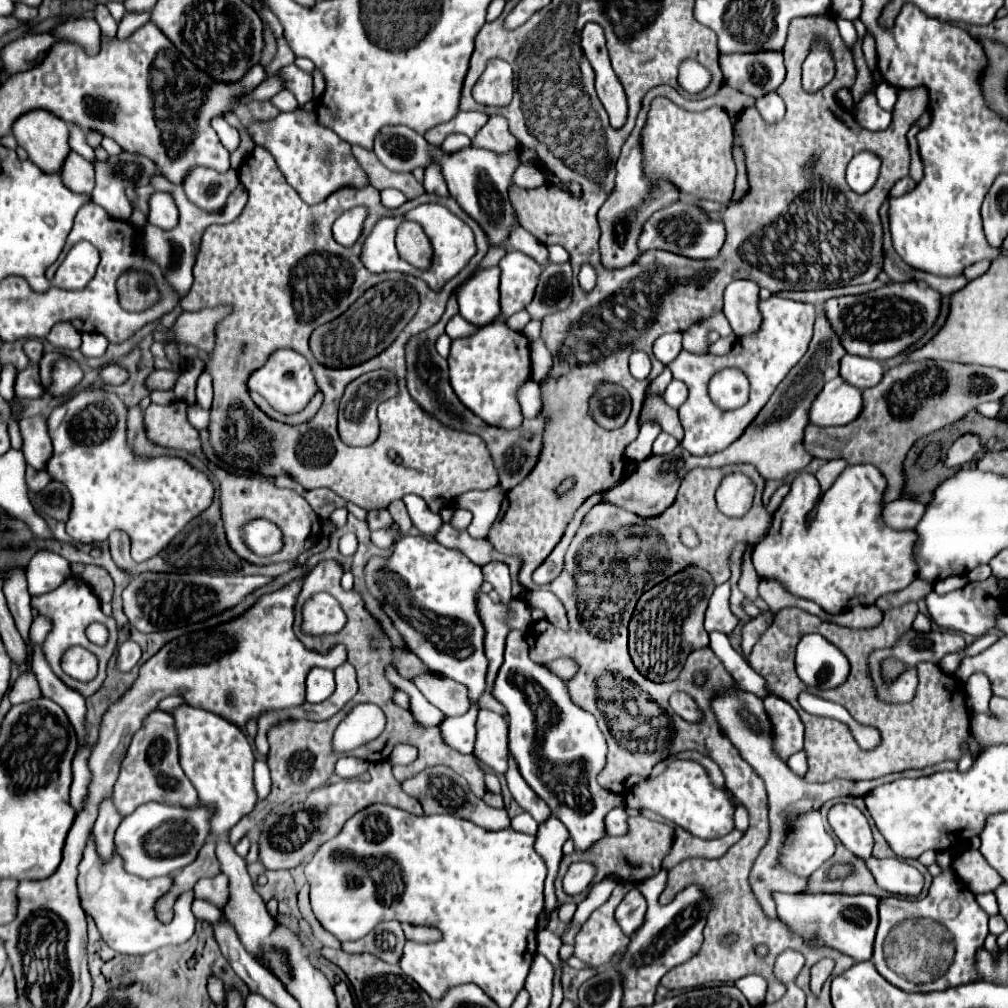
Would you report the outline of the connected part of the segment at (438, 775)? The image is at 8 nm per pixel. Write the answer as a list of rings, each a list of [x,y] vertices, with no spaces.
[[[433,766],[423,770],[423,774],[417,774],[415,778],[411,778],[409,782],[401,784],[403,792],[417,798],[425,810],[427,816],[431,814],[451,814],[463,820],[469,820],[485,830],[503,830],[509,826],[509,816],[505,810],[497,810],[487,806],[481,798],[477,798],[471,790],[469,784],[465,782],[465,778],[461,778],[459,774],[455,774],[451,768],[447,766]]]

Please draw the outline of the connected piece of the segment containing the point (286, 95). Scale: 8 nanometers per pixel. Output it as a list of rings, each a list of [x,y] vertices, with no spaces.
[[[281,90],[279,94],[275,94],[273,98],[269,98],[269,102],[275,106],[275,108],[279,108],[281,112],[289,112],[289,110],[295,110],[299,104],[297,104],[297,100],[295,100],[295,96],[291,94],[291,92],[287,92],[287,90]]]

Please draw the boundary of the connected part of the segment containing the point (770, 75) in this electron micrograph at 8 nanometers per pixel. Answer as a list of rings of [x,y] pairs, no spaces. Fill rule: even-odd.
[[[781,52],[757,54],[725,54],[719,58],[725,84],[739,88],[743,94],[761,98],[775,92],[785,80],[785,66]]]

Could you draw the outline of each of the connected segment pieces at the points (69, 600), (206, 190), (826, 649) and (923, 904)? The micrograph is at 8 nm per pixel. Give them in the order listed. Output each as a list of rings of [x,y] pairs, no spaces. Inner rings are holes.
[[[69,576],[61,586],[57,586],[55,590],[51,590],[51,592],[47,592],[47,594],[33,596],[31,608],[35,608],[41,616],[47,616],[47,618],[51,620],[51,624],[53,624],[51,630],[49,630],[49,634],[47,634],[47,638],[45,638],[45,642],[41,644],[43,656],[45,656],[45,660],[49,662],[51,670],[53,670],[67,686],[75,688],[75,690],[81,692],[83,696],[91,696],[91,694],[103,684],[106,678],[107,662],[109,662],[109,658],[113,656],[115,646],[117,646],[117,626],[115,626],[115,620],[113,620],[111,616],[105,616],[105,614],[101,612],[101,604],[99,604],[97,596],[91,592],[91,588],[89,588],[81,578],[75,578],[75,576]],[[93,622],[101,622],[101,624],[107,626],[107,630],[109,630],[109,640],[107,640],[105,646],[97,646],[97,644],[89,642],[89,638],[85,636],[85,628],[87,628],[89,624],[93,624]],[[69,646],[83,646],[83,648],[91,650],[91,652],[97,656],[98,673],[93,680],[89,680],[89,682],[79,682],[79,680],[67,676],[67,674],[61,670],[59,660],[61,660],[61,654],[63,654]]]
[[[195,168],[185,180],[185,194],[191,204],[205,212],[219,212],[227,196],[237,188],[239,178],[235,170],[215,172],[209,168]]]
[[[807,634],[797,644],[797,676],[817,690],[841,686],[849,676],[847,656],[821,634]]]
[[[949,850],[937,852],[937,864],[943,868],[943,872],[933,878],[933,884],[931,884],[931,888],[929,888],[929,894],[927,894],[923,900],[901,900],[901,898],[897,898],[897,896],[887,896],[887,898],[881,898],[881,900],[879,900],[879,924],[876,931],[871,960],[873,960],[875,968],[879,970],[879,974],[883,974],[885,980],[889,980],[893,986],[899,986],[899,988],[906,992],[945,990],[945,988],[951,988],[951,986],[959,986],[959,984],[963,984],[963,982],[981,980],[979,974],[975,974],[975,966],[973,966],[973,964],[975,964],[975,950],[977,950],[979,946],[983,946],[983,940],[985,940],[985,936],[987,936],[987,932],[989,932],[989,930],[987,930],[989,916],[987,916],[987,912],[977,904],[975,894],[971,894],[971,890],[967,890],[965,884],[955,878],[955,872],[953,872],[953,868],[951,868],[951,852],[949,852]],[[907,918],[933,918],[933,920],[937,920],[939,924],[947,926],[947,930],[953,934],[955,958],[953,958],[951,966],[947,968],[947,972],[945,972],[941,978],[933,980],[933,982],[915,985],[899,977],[892,970],[889,970],[887,964],[885,964],[885,954],[883,954],[885,938],[887,938],[887,934],[889,934],[889,930],[891,930],[893,926],[897,926],[899,922],[903,922],[903,920],[907,920]]]

